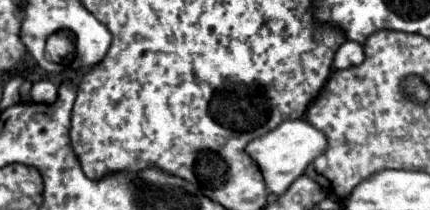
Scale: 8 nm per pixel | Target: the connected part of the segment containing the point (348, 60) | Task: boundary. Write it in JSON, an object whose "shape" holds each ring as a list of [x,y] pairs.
{"shape":[[[345,41],[339,51],[335,53],[335,61],[333,61],[333,67],[335,69],[349,69],[353,65],[359,65],[363,63],[363,45],[361,43],[355,43],[355,41]]]}

